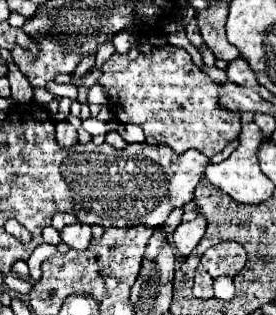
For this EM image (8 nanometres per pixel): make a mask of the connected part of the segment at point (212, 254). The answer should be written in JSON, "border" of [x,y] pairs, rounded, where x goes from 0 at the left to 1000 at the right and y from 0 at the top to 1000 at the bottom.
{"border":[[[801,768],[757,787],[707,857],[699,895],[699,940],[764,946],[772,940],[772,895],[793,876],[859,876],[895,832],[888,787],[859,768]]]}

